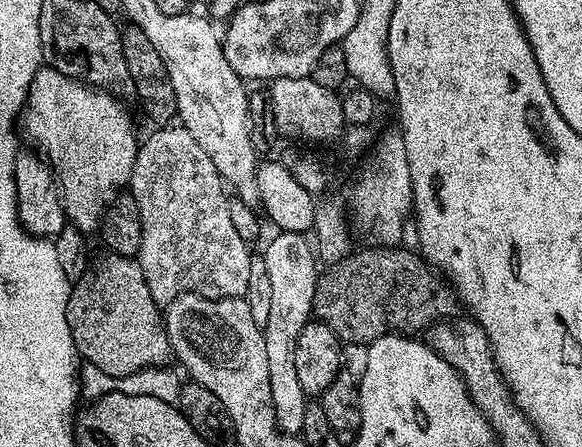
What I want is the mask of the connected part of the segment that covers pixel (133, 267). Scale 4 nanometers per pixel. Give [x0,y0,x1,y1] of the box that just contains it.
[66,252,172,378]

